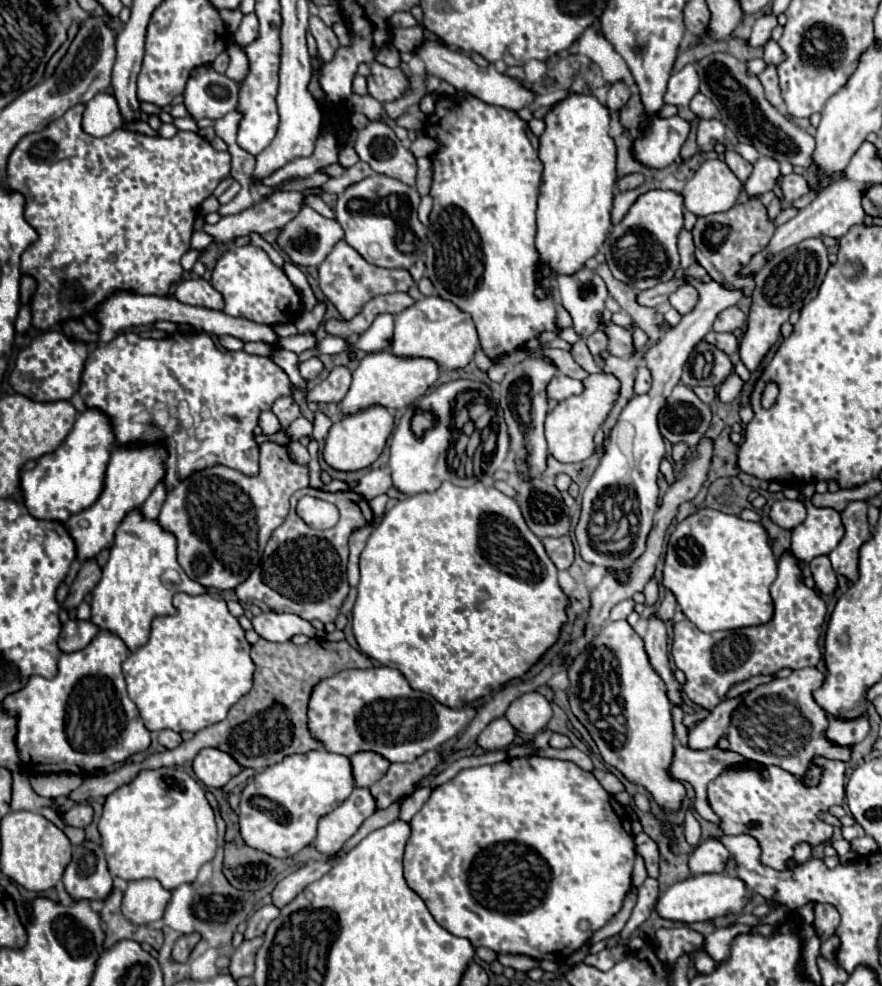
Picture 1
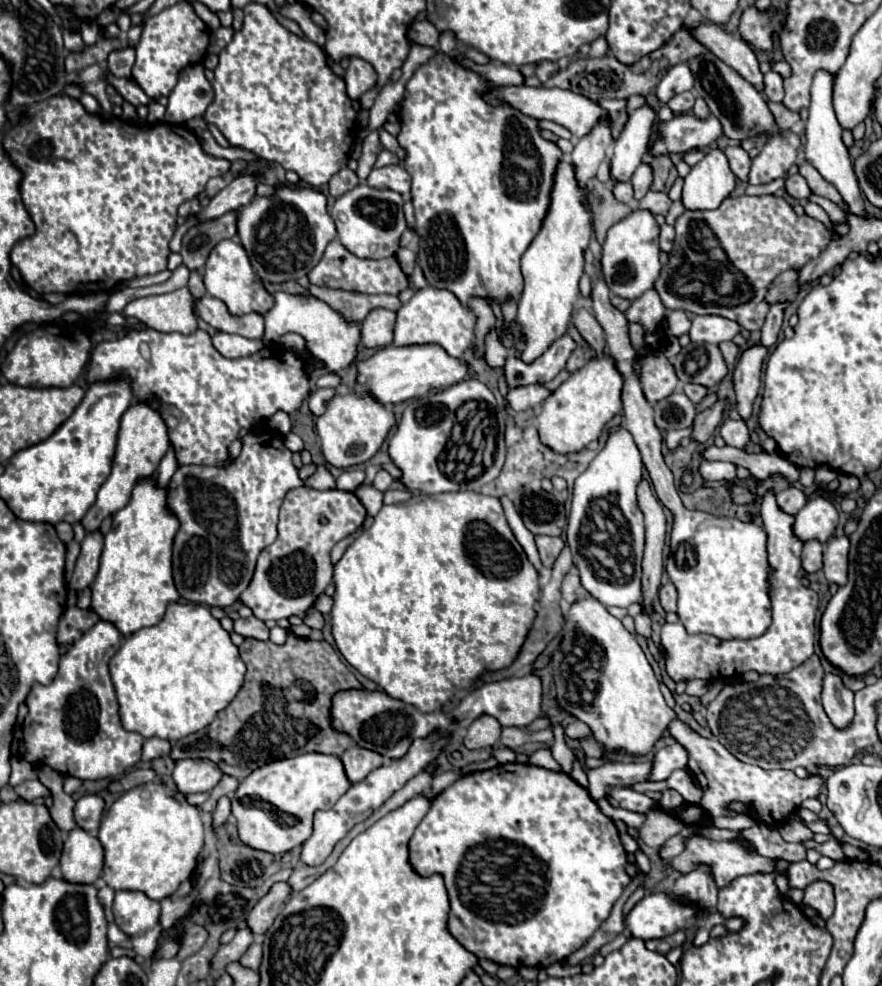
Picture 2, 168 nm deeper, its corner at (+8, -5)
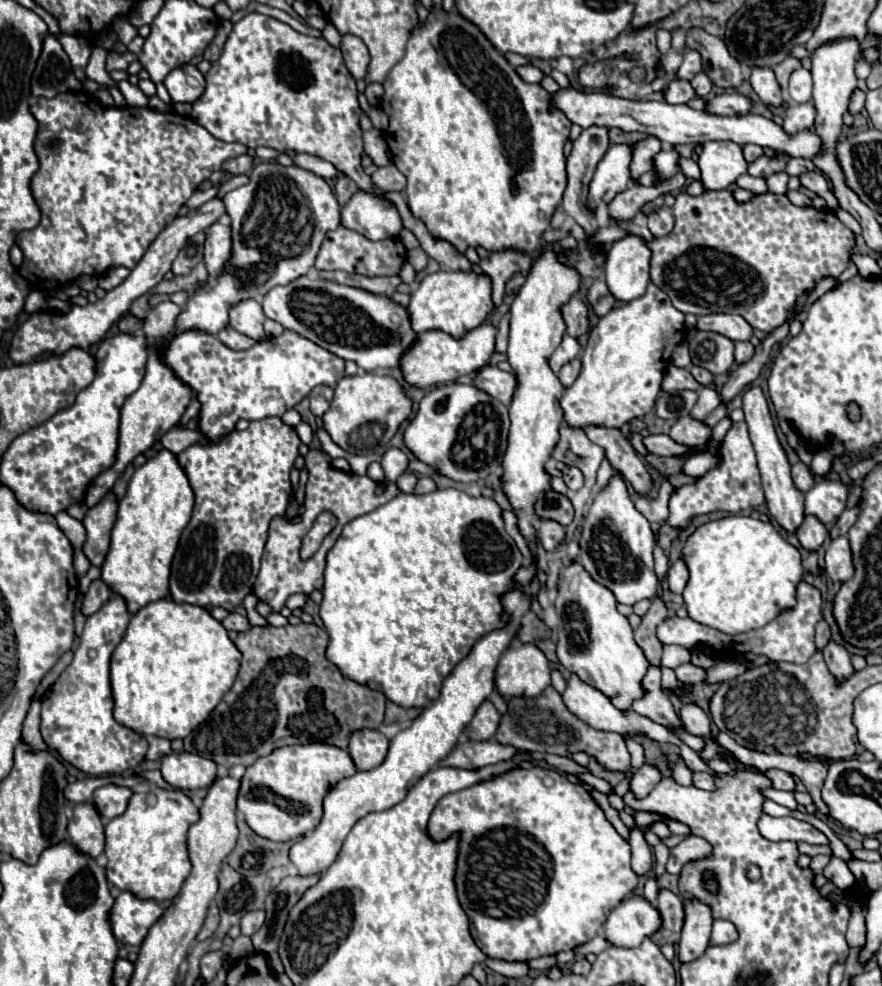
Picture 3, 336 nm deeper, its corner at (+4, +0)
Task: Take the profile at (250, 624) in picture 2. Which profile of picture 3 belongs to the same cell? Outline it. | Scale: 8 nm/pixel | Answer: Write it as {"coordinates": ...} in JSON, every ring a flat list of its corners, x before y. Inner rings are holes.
{"coordinates":[[229,613,225,619,223,619,223,625,227,631,249,631,251,629,251,623,247,617,239,615,239,613]]}

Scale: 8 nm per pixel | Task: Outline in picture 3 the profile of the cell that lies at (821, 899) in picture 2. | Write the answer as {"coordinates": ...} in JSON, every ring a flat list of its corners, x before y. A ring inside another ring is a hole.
{"coordinates":[[837,857,831,859,831,863,825,867,823,875,825,875,835,887,839,887,839,889,843,889,843,891,845,891,847,887,853,887,853,883,855,883,853,873,849,871,847,863,845,863,843,859,837,859]]}

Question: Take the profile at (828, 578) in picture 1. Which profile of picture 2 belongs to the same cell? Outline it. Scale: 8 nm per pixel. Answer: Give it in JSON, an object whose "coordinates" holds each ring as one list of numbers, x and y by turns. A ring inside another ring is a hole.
{"coordinates":[[807,540,803,542,803,552,801,552,801,566,805,572,817,572,821,568,821,542,817,540]]}

